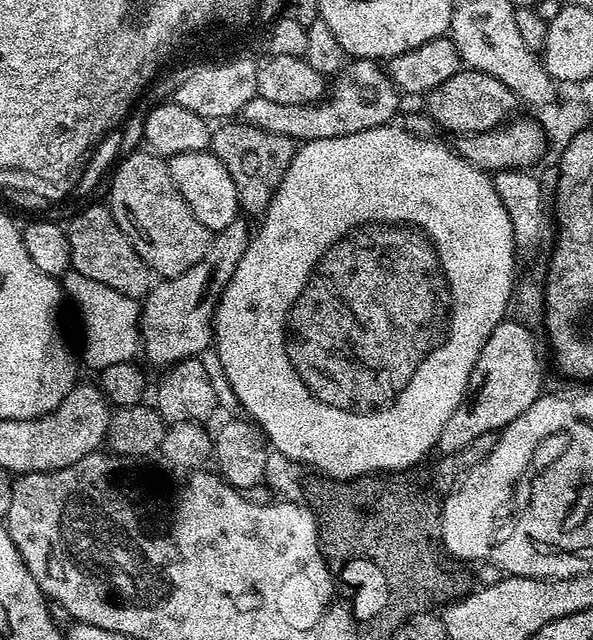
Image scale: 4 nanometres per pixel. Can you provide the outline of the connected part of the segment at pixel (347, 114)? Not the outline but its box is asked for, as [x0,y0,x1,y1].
[239,58,401,142]

